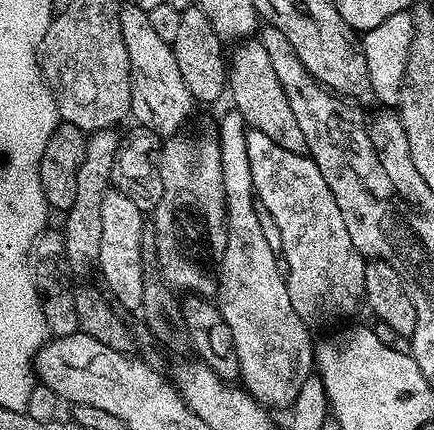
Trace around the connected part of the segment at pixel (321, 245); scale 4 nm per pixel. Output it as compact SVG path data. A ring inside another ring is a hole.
M260 130L248 131L247 151L256 199L274 217L281 234L282 255L291 269L287 287L294 312L309 328L351 315L365 298L367 260L354 247L337 200L316 162L310 155L286 151Z

